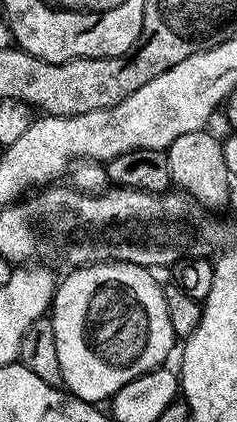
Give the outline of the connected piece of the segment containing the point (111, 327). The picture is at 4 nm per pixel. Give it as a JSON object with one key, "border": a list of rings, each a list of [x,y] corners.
{"border":[[[98,262],[75,267],[59,279],[52,298],[50,317],[54,340],[58,344],[58,368],[62,368],[62,386],[68,393],[87,402],[107,403],[123,385],[163,367],[172,350],[174,335],[166,312],[164,289],[147,266],[133,262]]]}

